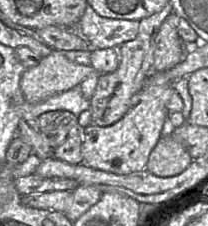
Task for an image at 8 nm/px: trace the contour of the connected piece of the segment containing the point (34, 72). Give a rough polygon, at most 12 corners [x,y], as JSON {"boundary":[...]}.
{"boundary":[[52,51],[26,68],[19,85],[38,103],[100,75]]}

